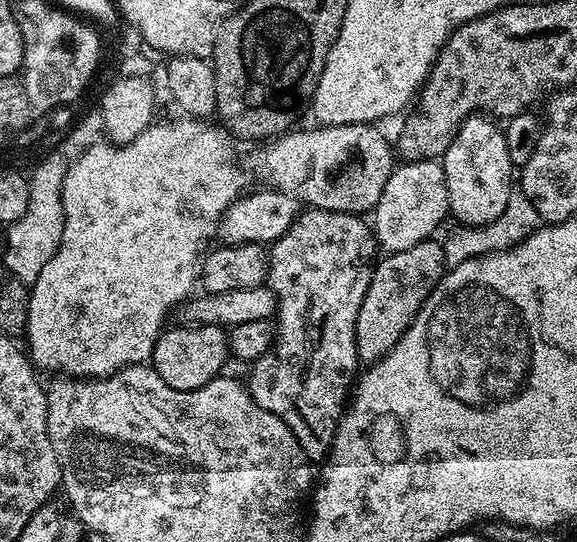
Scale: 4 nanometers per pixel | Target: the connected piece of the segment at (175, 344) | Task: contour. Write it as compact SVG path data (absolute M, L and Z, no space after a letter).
M173 325L161 333L154 344L150 365L152 369L175 390L197 390L210 380L220 377L219 369L229 358L228 336L222 326L185 326Z

